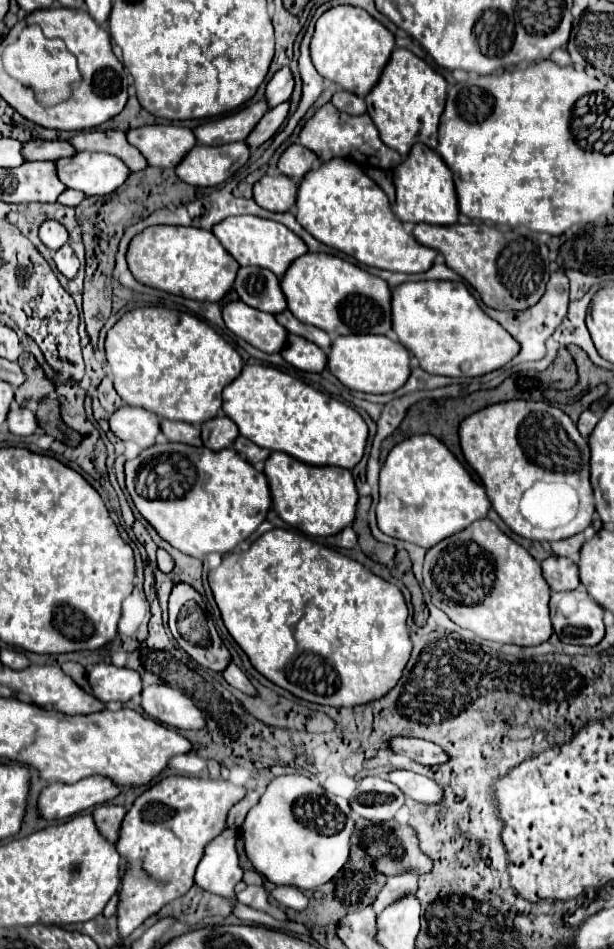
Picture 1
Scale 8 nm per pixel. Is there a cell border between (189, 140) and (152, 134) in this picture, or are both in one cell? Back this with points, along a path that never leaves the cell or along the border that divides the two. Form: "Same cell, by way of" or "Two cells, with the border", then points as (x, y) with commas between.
Same cell, by way of (183, 134), (167, 140)

